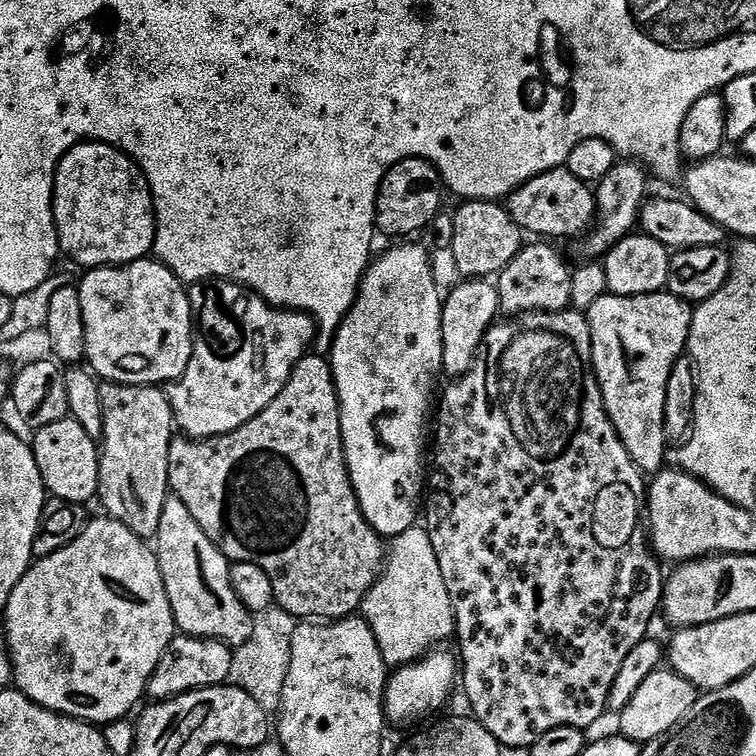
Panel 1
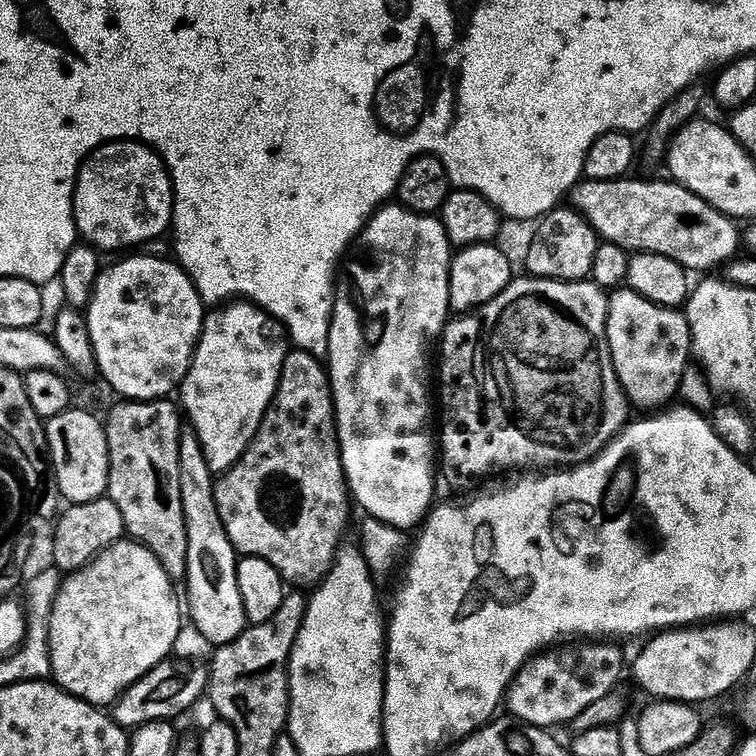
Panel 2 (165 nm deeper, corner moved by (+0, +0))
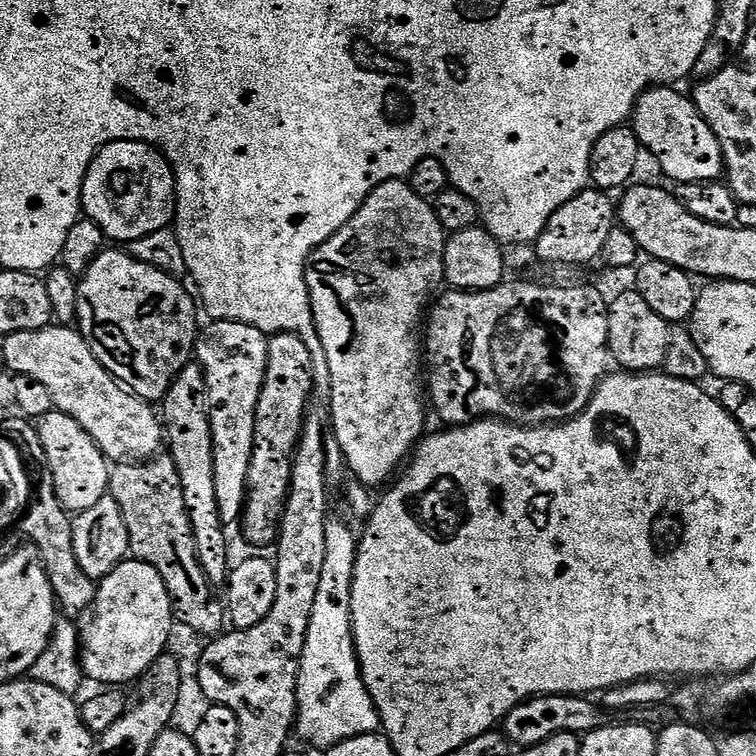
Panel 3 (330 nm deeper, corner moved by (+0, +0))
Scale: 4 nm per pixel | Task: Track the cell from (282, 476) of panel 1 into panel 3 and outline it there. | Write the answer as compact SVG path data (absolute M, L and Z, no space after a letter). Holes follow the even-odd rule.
M277 332L269 339L266 378L256 411L256 447L252 450L248 498L242 517L243 527L248 527L252 536L266 535L281 519L288 485L292 482L294 453L304 430L308 398L312 395L312 357L304 339L294 332Z

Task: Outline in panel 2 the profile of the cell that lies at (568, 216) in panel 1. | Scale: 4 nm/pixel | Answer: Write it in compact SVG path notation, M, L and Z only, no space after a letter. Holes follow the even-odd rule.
M611 180L610 182L581 182L571 193L571 207L587 220L601 241L627 248L629 253L662 254L678 262L689 273L708 272L711 268L723 269L741 255L742 232L736 229L737 221L717 208L711 208L702 198L686 191L681 184L664 180Z

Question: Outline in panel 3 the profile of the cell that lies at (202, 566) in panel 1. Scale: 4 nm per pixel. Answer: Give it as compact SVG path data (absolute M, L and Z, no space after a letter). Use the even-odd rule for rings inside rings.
M189 363L181 370L174 383L168 387L162 401L162 420L166 425L166 436L170 441L170 455L180 475L180 486L184 489L184 501L196 539L196 553L213 585L223 585L230 575L228 548L224 545L226 533L218 514L218 494L214 488L214 462L216 449L212 446L212 422L206 407L206 385L199 363Z

